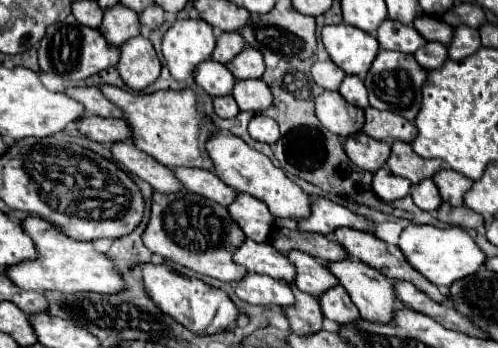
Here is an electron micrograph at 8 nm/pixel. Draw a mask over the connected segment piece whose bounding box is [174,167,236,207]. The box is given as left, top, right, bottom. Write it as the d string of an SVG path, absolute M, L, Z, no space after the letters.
M176 167L174 177L184 185L186 191L198 193L210 201L216 201L220 205L228 205L234 197L236 191L232 191L222 179L218 179L212 171L208 169L198 169L198 167Z

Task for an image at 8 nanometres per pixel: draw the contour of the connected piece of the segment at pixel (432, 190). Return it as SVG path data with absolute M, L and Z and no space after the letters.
M424 179L420 185L412 187L414 203L424 211L436 211L442 205L440 191L432 179Z

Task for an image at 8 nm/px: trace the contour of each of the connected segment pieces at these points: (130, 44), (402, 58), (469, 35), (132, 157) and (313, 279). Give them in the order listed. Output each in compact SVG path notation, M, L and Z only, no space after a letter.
M134 37L120 47L118 73L130 89L150 87L160 77L160 67L160 59L146 37Z
M384 49L378 53L376 61L372 63L370 71L364 77L368 95L370 95L370 105L374 109L386 109L396 115L402 115L408 121L414 121L418 115L420 93L422 93L424 81L426 81L426 71L416 63L414 55L384 51Z
M460 25L454 31L454 39L452 39L450 47L448 47L448 55L450 55L452 61L460 61L460 59L466 59L472 53L476 53L480 47L482 47L482 43L480 43L478 29Z
M118 141L110 145L112 157L114 161L130 175L144 179L146 183L150 183L156 191L164 191L164 193L174 193L180 191L180 185L176 185L176 179L172 177L172 171L164 165L160 165L156 159L152 159L150 155L146 155L144 151L136 149L134 143L130 141Z
M290 251L288 261L296 269L294 285L304 293L320 295L320 293L324 293L326 289L330 289L332 285L338 283L336 277L326 269L324 261L316 261L316 257L312 257L308 253Z

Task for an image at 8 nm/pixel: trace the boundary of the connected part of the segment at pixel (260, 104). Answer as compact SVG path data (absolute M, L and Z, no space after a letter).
M262 79L252 81L236 81L232 97L236 99L240 111L262 113L272 105L272 91Z

